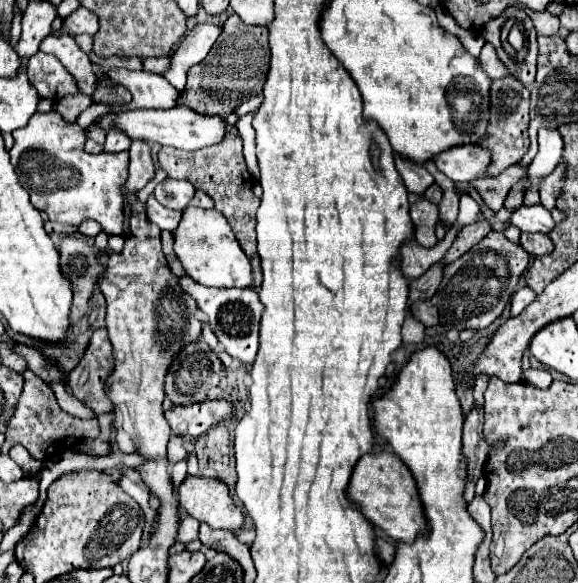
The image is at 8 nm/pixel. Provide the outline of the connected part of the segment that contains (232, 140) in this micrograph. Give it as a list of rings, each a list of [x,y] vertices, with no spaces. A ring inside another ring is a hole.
[[[225,133],[223,141],[217,145],[199,149],[199,151],[179,151],[175,147],[161,147],[159,151],[159,165],[167,171],[167,177],[171,179],[185,179],[189,181],[195,189],[203,189],[215,199],[215,209],[225,215],[229,221],[241,249],[251,261],[253,267],[253,287],[257,289],[261,285],[261,265],[259,265],[259,255],[257,255],[257,241],[255,241],[255,213],[259,209],[261,199],[253,195],[253,177],[247,169],[245,157],[243,157],[243,142],[238,134]]]

